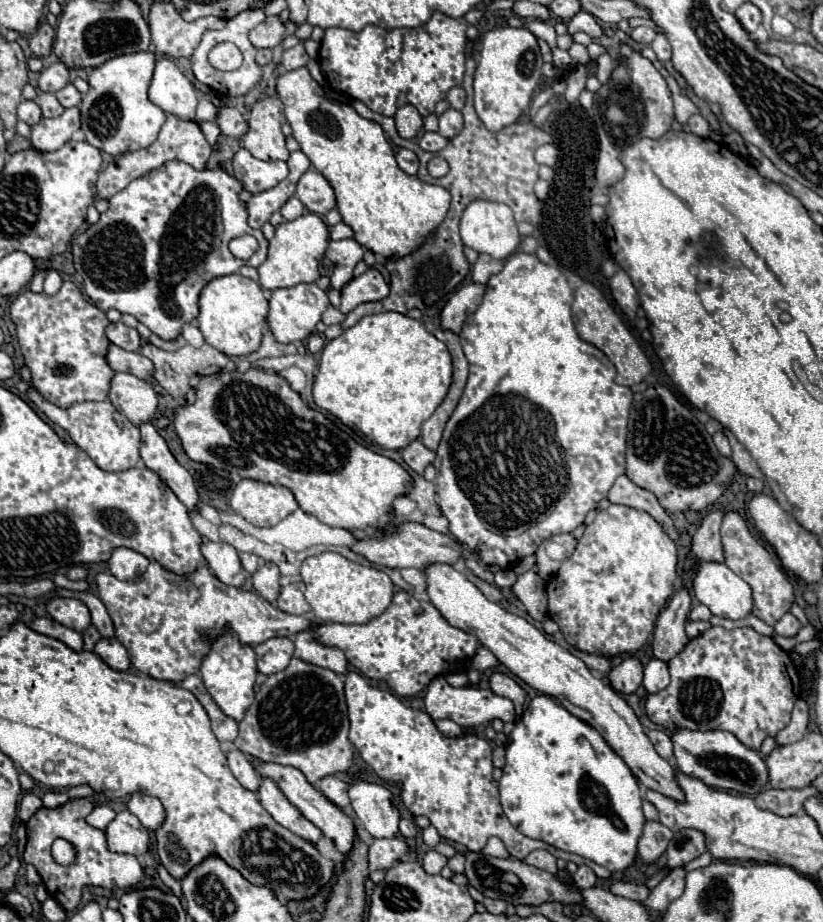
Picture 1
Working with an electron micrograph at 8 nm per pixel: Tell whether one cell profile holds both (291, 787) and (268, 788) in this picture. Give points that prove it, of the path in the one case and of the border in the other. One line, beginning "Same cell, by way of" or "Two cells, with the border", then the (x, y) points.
Two cells, with the border (261, 777), (273, 779), (282, 790), (282, 793), (288, 798), (288, 801), (308, 821), (311, 821), (318, 827), (322, 831), (323, 836)

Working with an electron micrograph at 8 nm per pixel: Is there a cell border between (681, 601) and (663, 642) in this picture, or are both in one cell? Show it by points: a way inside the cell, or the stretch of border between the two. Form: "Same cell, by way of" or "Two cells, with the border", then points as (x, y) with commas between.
Same cell, by way of (685, 609), (667, 637)

